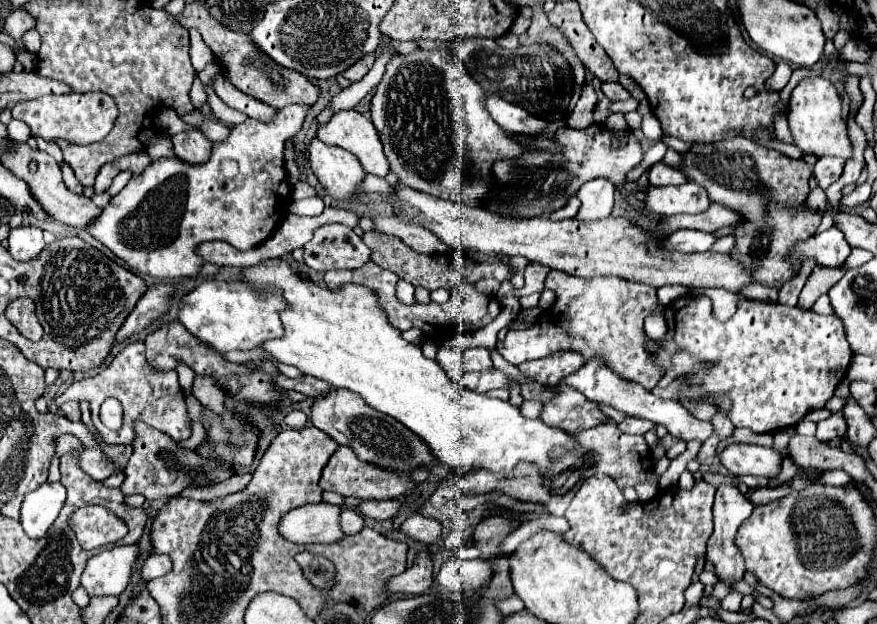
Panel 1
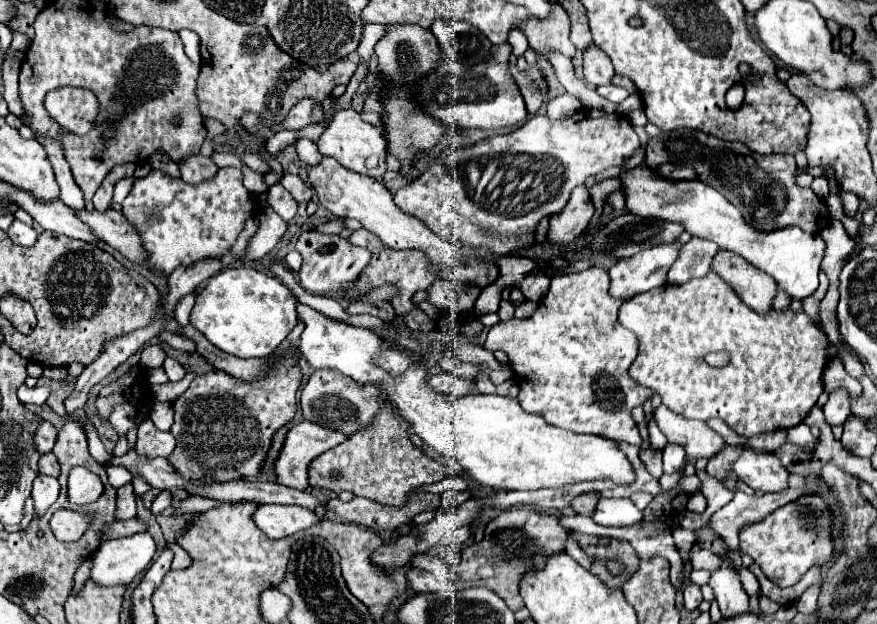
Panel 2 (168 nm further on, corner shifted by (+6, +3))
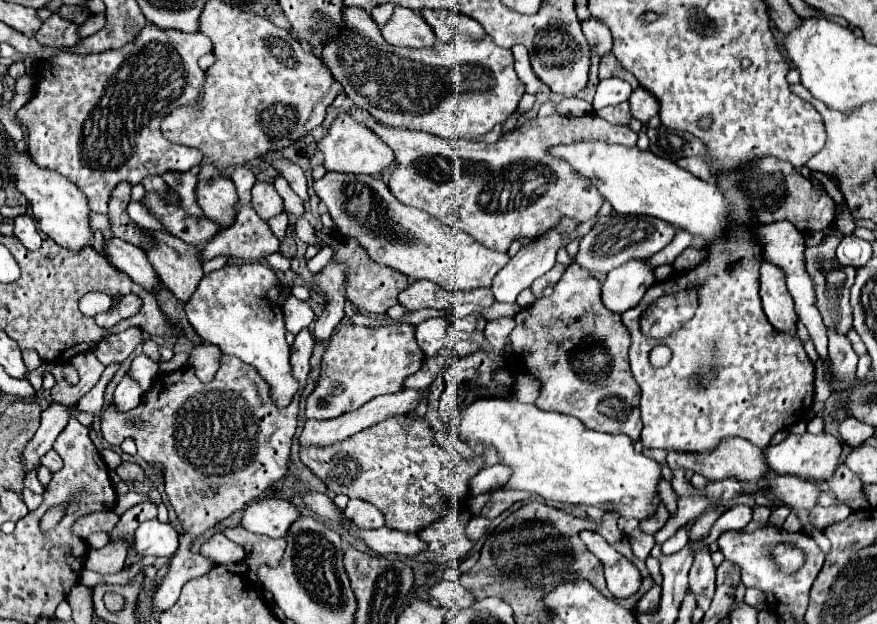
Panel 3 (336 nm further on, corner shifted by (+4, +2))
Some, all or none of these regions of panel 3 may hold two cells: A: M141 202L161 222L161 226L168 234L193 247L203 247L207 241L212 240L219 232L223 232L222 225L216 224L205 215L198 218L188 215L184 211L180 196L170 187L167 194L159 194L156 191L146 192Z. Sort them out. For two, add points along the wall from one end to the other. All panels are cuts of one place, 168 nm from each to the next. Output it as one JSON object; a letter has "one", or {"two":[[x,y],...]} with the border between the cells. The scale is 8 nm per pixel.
{"A":"one"}

